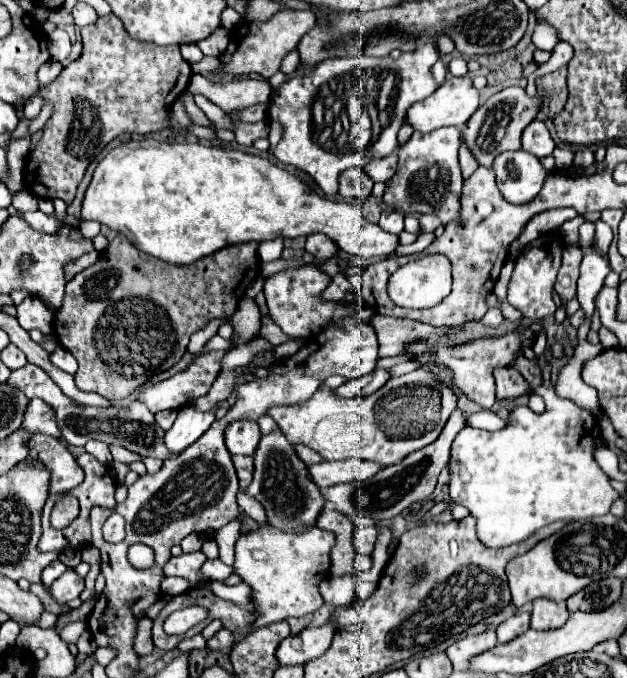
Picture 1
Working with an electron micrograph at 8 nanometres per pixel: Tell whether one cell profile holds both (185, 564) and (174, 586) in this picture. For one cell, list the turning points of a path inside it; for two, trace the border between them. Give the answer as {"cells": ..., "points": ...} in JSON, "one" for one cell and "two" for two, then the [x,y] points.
{"cells":"two","points":[[165,576],[178,576],[185,578],[186,580],[188,580],[191,587]]}

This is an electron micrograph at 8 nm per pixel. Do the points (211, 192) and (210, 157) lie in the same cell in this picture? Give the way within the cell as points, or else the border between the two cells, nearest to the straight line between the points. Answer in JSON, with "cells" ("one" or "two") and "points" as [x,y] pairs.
{"cells":"one","points":[[209,175]]}

